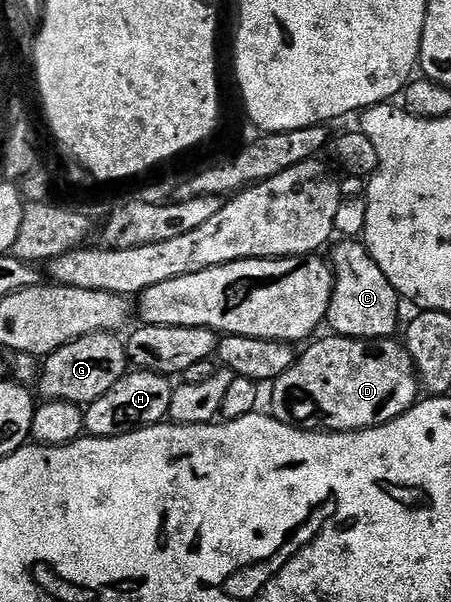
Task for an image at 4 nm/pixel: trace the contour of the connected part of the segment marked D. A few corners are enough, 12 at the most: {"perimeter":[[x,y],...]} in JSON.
{"perimeter":[[313,340],[271,386],[271,416],[351,433],[422,386],[399,340]]}

